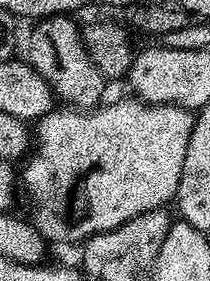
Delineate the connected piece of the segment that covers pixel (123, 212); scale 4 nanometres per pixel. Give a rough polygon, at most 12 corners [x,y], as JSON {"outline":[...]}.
{"outline":[[136,98],[36,121],[46,241],[176,197],[194,113]]}

